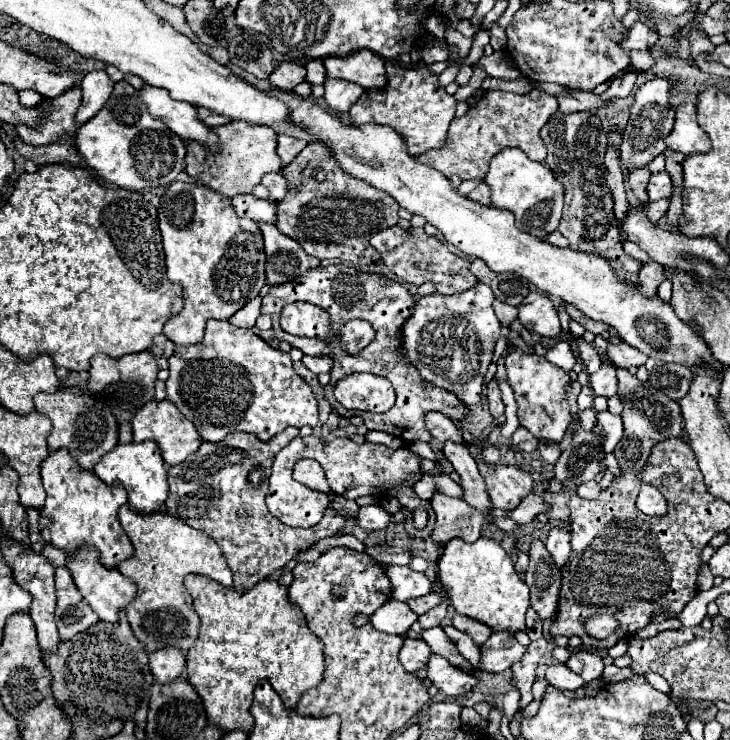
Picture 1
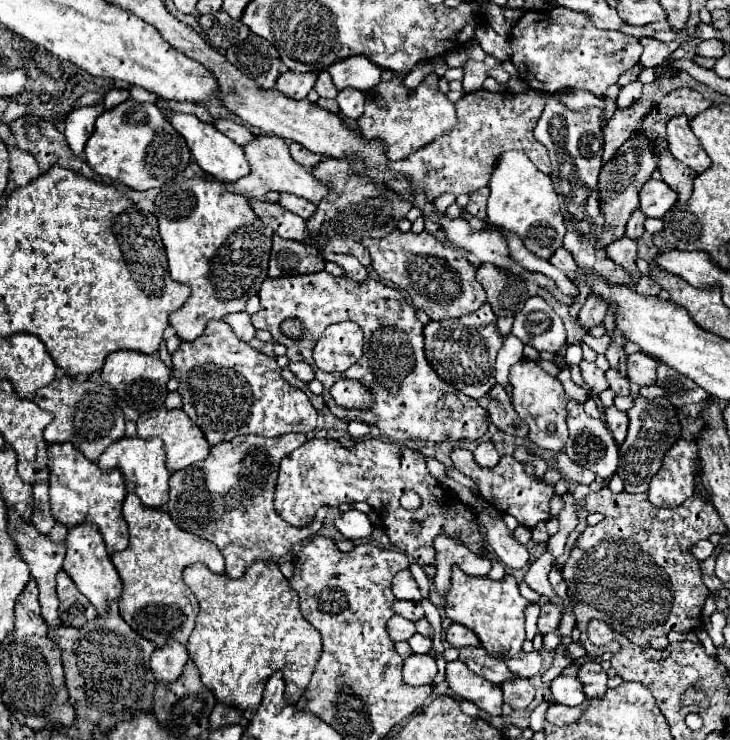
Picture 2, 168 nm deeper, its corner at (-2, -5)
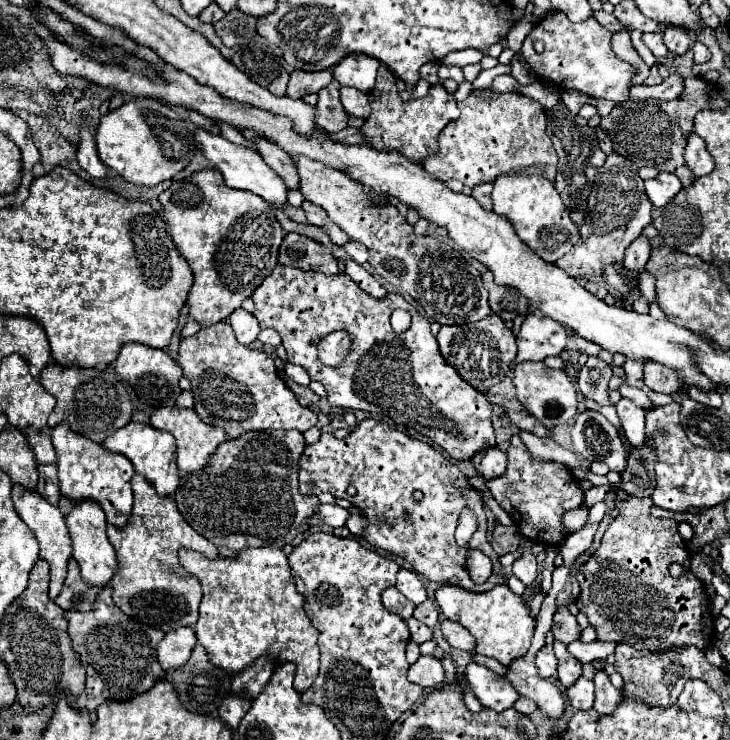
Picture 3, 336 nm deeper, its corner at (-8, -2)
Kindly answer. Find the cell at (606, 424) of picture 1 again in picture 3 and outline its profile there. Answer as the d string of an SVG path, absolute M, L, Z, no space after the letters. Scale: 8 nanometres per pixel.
M622 398L616 404L616 410L618 410L618 418L620 418L620 424L628 442L634 446L640 446L640 442L644 442L646 438L646 432L644 432L646 412L628 398Z

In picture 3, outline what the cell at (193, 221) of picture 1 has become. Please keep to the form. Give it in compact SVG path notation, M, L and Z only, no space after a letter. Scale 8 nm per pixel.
M210 168L194 172L186 180L174 182L168 190L164 190L158 196L158 200L164 208L172 242L194 272L194 286L190 288L186 300L188 316L202 326L212 326L216 322L226 320L232 314L232 310L240 308L242 300L254 294L254 290L264 282L264 278L278 264L278 248L282 244L284 230L274 216L274 208L264 198L252 192L228 188L224 184L222 174Z

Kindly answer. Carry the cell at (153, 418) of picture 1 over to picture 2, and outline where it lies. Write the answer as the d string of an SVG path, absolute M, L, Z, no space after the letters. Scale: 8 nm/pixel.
M152 409L150 413L140 415L138 419L138 435L140 437L160 437L166 445L166 455L168 455L168 469L178 471L186 469L198 461L204 461L210 453L210 445L202 433L202 429L190 421L190 417L182 409Z

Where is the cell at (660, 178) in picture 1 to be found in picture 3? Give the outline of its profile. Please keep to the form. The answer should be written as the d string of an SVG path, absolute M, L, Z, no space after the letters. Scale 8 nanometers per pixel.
M660 172L656 178L646 180L646 194L648 194L652 206L656 206L656 208L666 206L680 190L682 190L680 180L670 172Z

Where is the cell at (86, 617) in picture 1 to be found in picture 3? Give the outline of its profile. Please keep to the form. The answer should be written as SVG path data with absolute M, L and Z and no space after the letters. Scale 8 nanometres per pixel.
M70 558L70 562L68 562L68 576L66 576L66 582L64 582L64 590L56 598L56 604L62 610L90 612L94 608L94 600L96 600L98 592L100 592L100 588L92 588L92 586L88 586L82 580L78 562L74 558Z

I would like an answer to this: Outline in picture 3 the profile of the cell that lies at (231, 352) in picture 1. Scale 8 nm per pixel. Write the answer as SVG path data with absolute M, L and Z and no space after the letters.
M228 322L204 326L194 336L184 338L178 354L178 364L192 384L196 414L206 424L222 428L228 438L238 438L248 430L294 428L306 432L316 426L318 414L296 400L296 394L278 376L272 356L240 344Z

